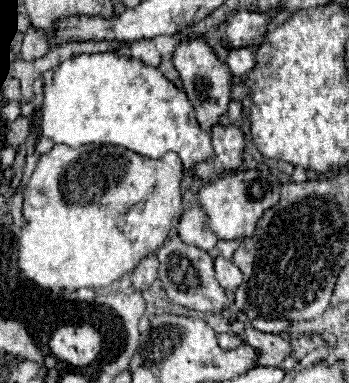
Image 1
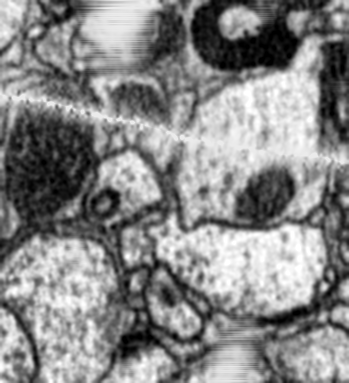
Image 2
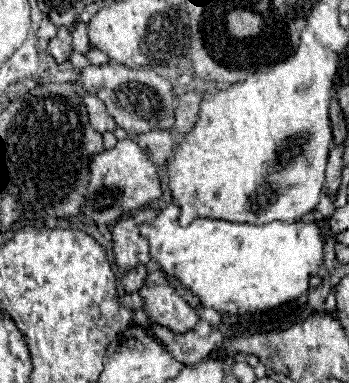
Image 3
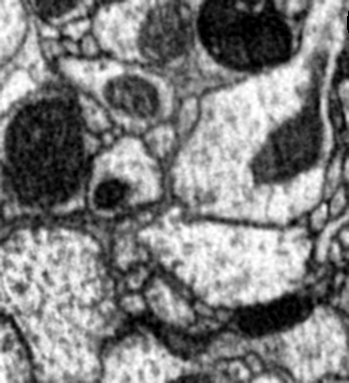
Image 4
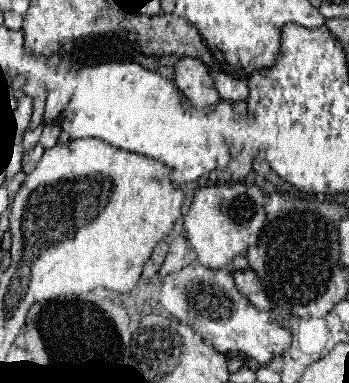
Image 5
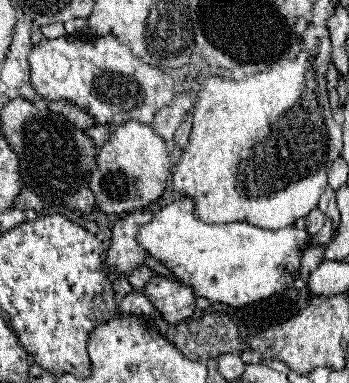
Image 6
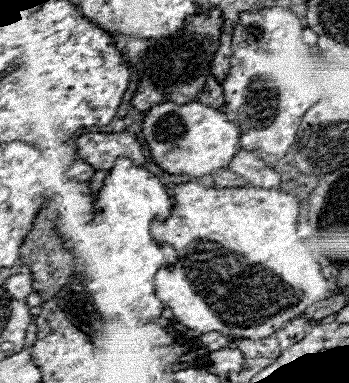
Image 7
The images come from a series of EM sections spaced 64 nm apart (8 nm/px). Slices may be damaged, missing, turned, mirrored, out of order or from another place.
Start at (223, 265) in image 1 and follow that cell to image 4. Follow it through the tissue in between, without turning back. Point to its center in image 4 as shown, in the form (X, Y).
(95, 118)

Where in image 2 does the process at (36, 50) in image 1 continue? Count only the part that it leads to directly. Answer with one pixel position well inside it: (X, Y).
(341, 314)

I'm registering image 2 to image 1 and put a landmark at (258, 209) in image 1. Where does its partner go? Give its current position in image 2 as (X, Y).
(95, 190)

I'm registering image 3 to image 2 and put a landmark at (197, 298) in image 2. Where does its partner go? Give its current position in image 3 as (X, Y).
(191, 296)

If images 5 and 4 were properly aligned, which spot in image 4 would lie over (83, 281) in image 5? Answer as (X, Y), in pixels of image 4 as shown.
(252, 85)

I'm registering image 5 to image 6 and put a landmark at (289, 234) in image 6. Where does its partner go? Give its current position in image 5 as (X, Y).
(79, 128)

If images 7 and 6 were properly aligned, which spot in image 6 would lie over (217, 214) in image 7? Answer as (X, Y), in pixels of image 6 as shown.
(212, 154)

